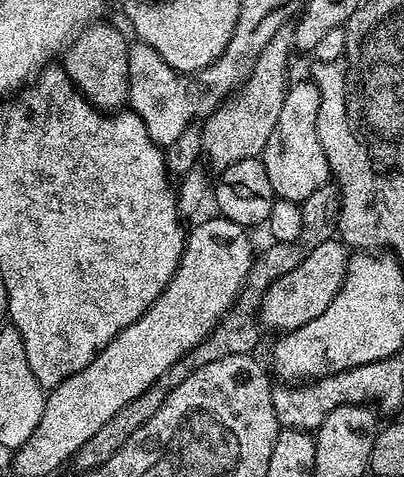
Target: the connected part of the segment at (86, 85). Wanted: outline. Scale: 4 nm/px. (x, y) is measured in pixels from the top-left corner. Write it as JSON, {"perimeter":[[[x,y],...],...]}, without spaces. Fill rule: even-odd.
{"perimeter":[[[93,23],[85,25],[75,34],[74,40],[63,50],[62,67],[72,80],[76,92],[81,93],[95,109],[120,111],[128,105],[129,38],[126,39],[112,25]]]}

